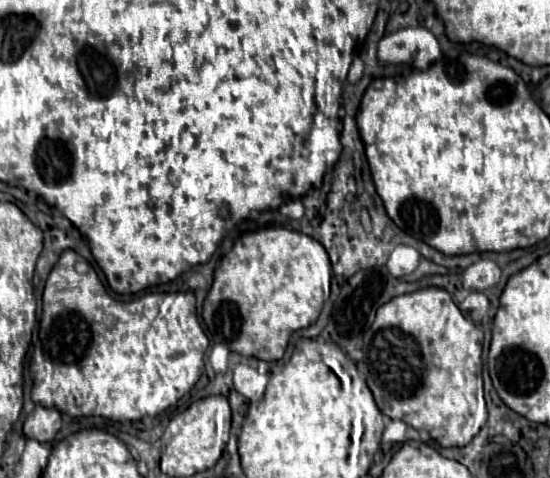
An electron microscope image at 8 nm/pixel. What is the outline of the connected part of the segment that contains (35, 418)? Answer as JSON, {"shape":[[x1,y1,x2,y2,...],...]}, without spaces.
{"shape":[[36,406,34,412,24,422,24,436,38,442,50,442,62,426,62,416,56,408]]}

